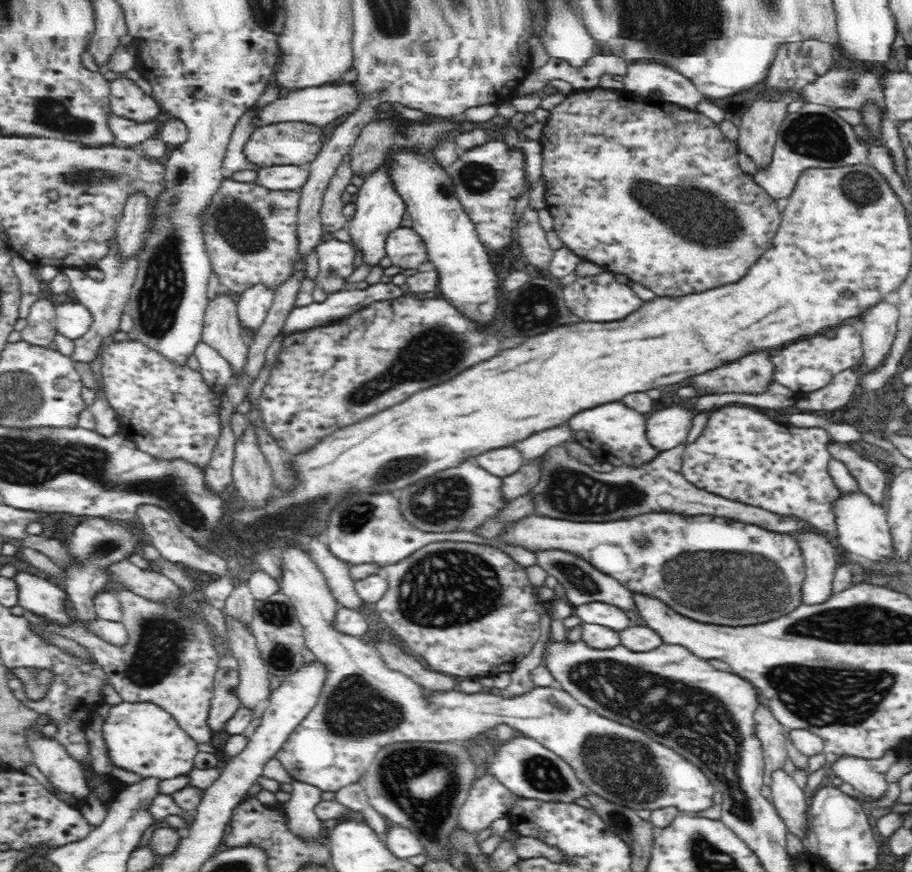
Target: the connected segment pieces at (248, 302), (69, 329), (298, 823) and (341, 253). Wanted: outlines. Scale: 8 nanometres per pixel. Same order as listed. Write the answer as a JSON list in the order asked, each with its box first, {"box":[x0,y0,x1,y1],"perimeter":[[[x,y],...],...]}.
[{"box":[236,283,275,331],"perimeter":[[[259,283],[236,296],[239,323],[256,331],[264,323],[275,298],[275,290]]]},{"box":[55,303,92,342],"perimeter":[[[64,303],[55,306],[55,331],[73,342],[82,338],[92,325],[90,311],[80,303]]]},{"box":[282,783,324,840],"perimeter":[[[292,783],[290,800],[282,804],[289,829],[304,840],[312,840],[324,831],[322,821],[315,814],[315,808],[322,801],[322,791],[308,783]]]},{"box":[315,239,356,294],"perimeter":[[[338,239],[322,241],[316,254],[320,270],[315,283],[328,294],[346,289],[346,280],[355,272],[356,251],[352,243]]]}]

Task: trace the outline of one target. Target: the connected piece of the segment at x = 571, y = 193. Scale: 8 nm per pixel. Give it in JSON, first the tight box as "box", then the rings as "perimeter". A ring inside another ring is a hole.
{"box":[539,88,781,296],"perimeter":[[[604,88],[571,92],[564,101],[550,111],[550,118],[543,125],[539,138],[542,145],[542,178],[545,182],[545,204],[554,221],[554,232],[560,237],[564,247],[586,261],[593,262],[612,274],[619,273],[632,281],[652,290],[656,296],[685,296],[705,292],[724,284],[740,280],[748,273],[752,264],[766,252],[776,232],[781,212],[776,201],[753,179],[738,167],[739,154],[735,141],[727,139],[718,124],[708,120],[698,111],[690,112],[668,102],[650,100],[610,100],[604,96]]]}

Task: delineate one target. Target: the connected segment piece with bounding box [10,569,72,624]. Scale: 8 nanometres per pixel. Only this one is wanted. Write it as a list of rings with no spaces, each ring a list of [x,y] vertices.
[[[19,569],[10,579],[14,579],[14,583],[18,587],[16,604],[34,614],[45,616],[50,622],[67,622],[67,624],[72,622],[62,607],[62,600],[67,598],[63,589],[56,587],[47,579]]]

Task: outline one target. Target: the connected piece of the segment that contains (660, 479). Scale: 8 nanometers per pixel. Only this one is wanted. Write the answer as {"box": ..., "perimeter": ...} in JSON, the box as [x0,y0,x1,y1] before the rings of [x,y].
{"box":[524,444,814,535],"perimeter":[[[562,444],[544,450],[534,461],[538,465],[540,478],[524,495],[532,496],[532,512],[543,517],[560,520],[588,520],[606,522],[622,520],[624,516],[638,516],[652,510],[667,510],[696,516],[711,514],[734,518],[746,524],[755,524],[770,532],[792,535],[810,531],[814,527],[797,516],[778,516],[762,508],[754,508],[742,502],[734,502],[694,486],[681,471],[682,452],[687,445],[678,444],[670,450],[664,450],[649,463],[639,467],[622,465],[614,467],[611,472],[596,472],[590,465],[572,458]]]}

